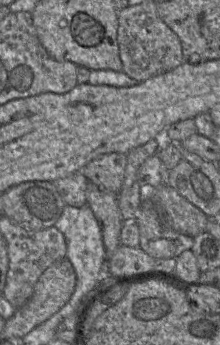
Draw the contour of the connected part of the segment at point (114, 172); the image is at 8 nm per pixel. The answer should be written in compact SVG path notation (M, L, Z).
M108 153L93 159L79 172L101 190L118 194L123 184L126 163L126 154Z

